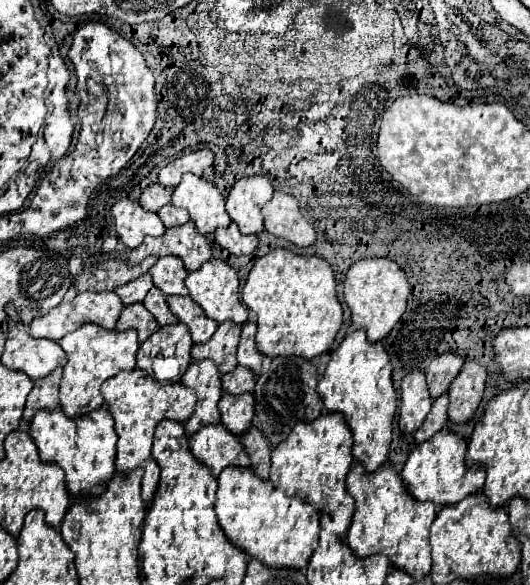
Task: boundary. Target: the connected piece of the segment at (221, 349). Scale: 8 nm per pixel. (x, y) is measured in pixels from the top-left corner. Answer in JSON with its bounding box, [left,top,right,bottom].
[191,321,241,375]

